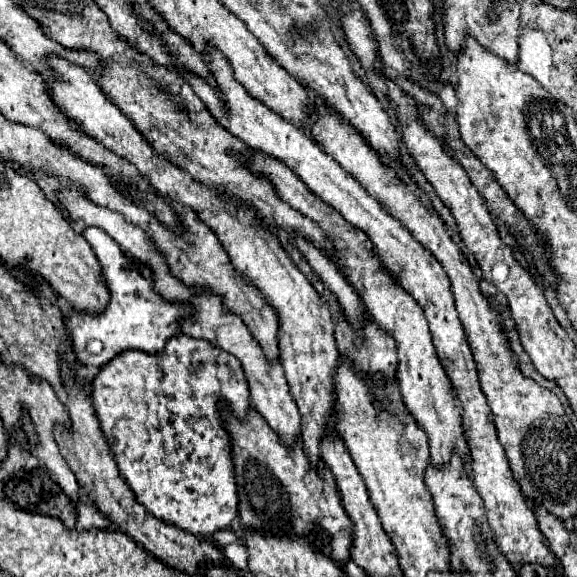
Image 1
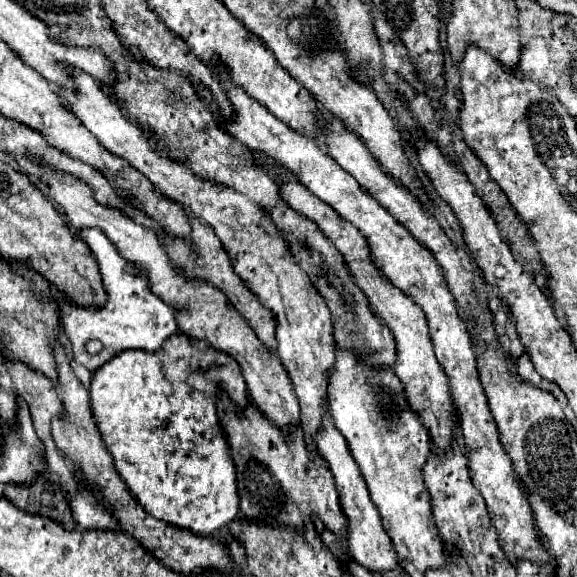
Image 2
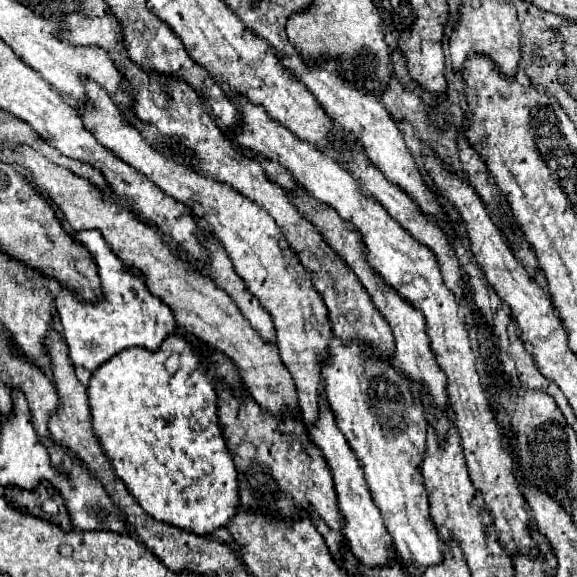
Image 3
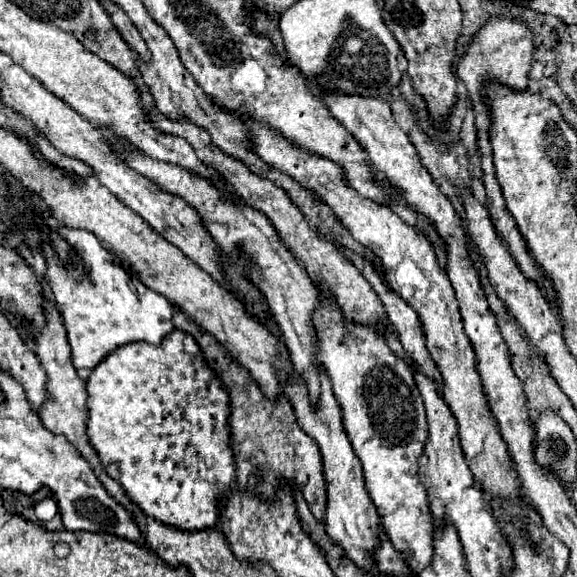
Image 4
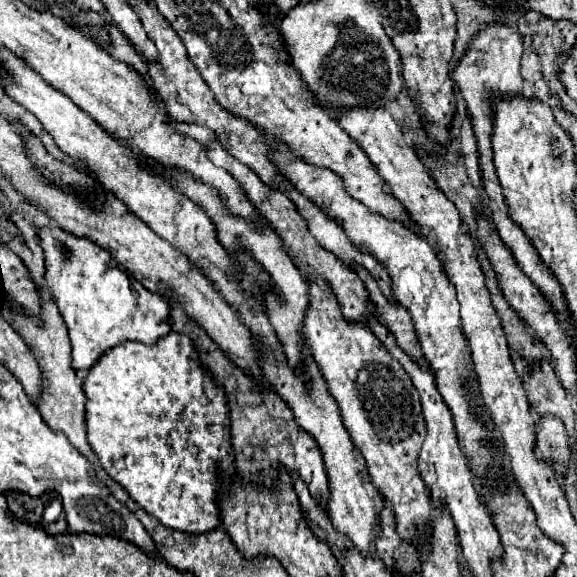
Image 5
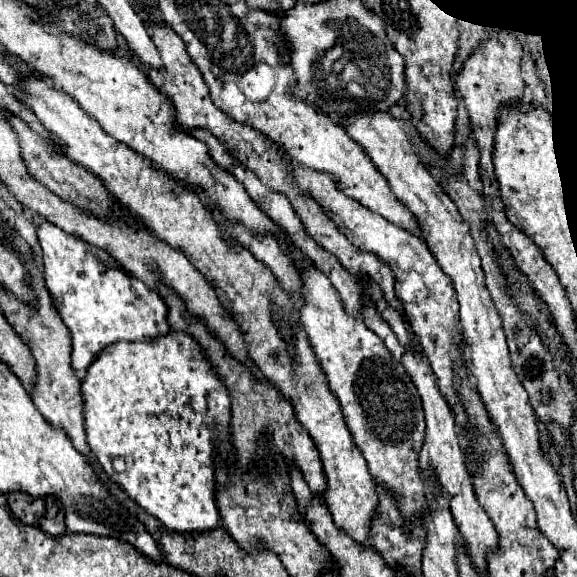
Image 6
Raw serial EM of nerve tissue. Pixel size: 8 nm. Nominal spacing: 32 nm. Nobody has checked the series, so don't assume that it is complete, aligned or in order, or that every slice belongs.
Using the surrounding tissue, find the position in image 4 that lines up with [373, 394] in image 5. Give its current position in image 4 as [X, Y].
[378, 396]

